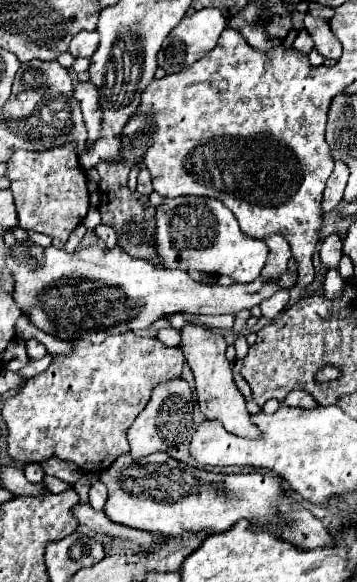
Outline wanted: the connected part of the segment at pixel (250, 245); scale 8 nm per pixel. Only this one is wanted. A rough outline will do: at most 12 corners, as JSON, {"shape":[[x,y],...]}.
{"shape":[[212,197],[158,209],[158,267],[254,281],[268,247]]}

